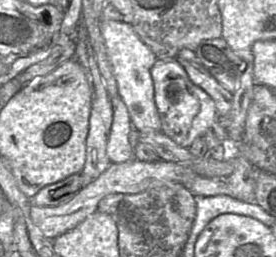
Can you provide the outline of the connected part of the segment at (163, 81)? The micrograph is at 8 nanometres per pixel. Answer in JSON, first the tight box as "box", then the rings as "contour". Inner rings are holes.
{"box":[150,59,219,148],"contour":[[[158,59],[150,69],[153,82],[154,102],[160,118],[160,132],[177,145],[188,148],[195,138],[219,121],[215,103],[201,88],[195,85],[183,67],[175,59]]]}

